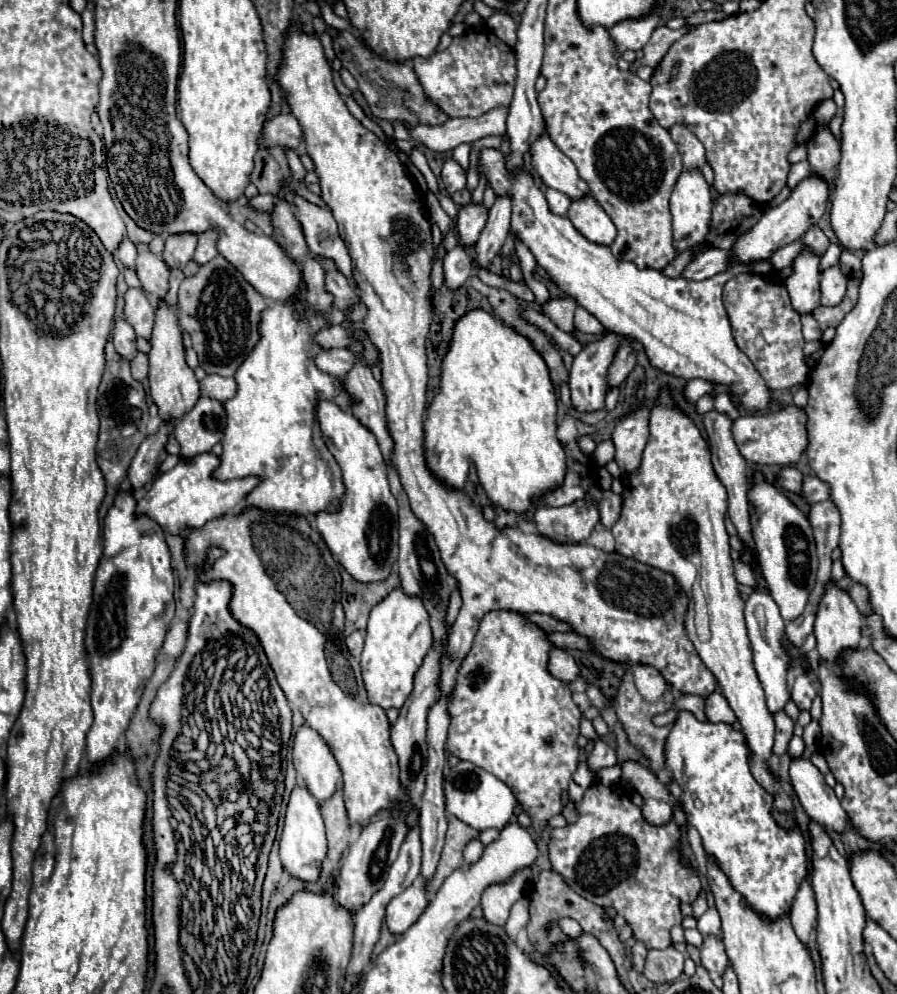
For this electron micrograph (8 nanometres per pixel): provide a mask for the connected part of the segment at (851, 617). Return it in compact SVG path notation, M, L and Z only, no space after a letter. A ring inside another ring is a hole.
M831 581L831 589L823 593L819 599L819 609L815 613L815 627L813 633L817 637L817 651L825 663L835 663L839 653L845 649L855 649L861 639L861 625L863 625L863 615L859 613L857 605L847 597L847 591L837 587L835 581Z

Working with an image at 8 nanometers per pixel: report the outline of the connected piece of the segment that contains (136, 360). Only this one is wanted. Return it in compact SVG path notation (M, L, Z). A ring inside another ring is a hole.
M137 351L137 353L135 353L135 357L131 359L131 373L133 373L133 377L135 377L135 379L143 381L143 379L147 379L147 371L149 371L147 355L145 355L145 353L141 353L141 351Z

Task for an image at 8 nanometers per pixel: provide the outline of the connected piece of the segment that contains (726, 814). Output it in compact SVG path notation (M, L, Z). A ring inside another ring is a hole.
M679 711L673 729L669 733L669 739L665 743L665 757L667 757L665 767L669 771L669 777L675 779L683 789L681 803L683 811L687 813L687 823L691 823L699 831L707 855L713 855L717 859L719 867L725 871L731 885L747 899L747 903L755 911L763 913L769 919L777 919L779 915L787 913L801 879L809 873L805 839L799 829L785 831L771 817L769 809L773 797L753 779L749 771L747 765L749 751L745 747L743 733L739 733L731 725L701 723L695 719L693 713ZM695 801L701 801L701 807L697 807Z

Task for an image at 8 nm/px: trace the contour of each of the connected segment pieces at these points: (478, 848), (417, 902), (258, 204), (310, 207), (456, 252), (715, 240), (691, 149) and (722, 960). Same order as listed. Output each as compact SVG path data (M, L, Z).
M479 839L469 841L469 843L467 843L467 849L465 849L465 863L467 863L467 865L469 865L469 863L475 863L475 861L481 857L481 853L483 853L483 843L481 843Z
M417 883L409 885L403 893L399 893L389 901L387 913L385 913L387 929L393 935L405 933L419 919L419 915L425 911L427 905L429 905L429 899L427 899L425 885L417 885Z
M255 195L247 201L247 205L251 209L255 209L257 213L271 213L271 205L275 205L275 201L283 201L283 197L277 197L277 195Z
M297 193L295 197L287 197L287 201L295 201L295 217L299 217L299 223L303 225L303 235L307 237L311 253L333 259L337 269L351 281L351 257L337 233L337 223L331 211L309 203Z
M457 245L453 251L449 251L443 259L443 269L445 269L445 283L451 289L459 289L461 285L465 285L465 281L469 279L473 265L471 265L471 257L467 255L467 251Z
M723 193L713 201L713 215L711 215L711 225L709 225L709 233L705 237L705 243L711 247L719 247L719 249L731 249L733 243L737 241L737 233L747 233L747 229L751 229L751 225L755 225L755 221L759 221L759 217L763 215L765 207L759 207L757 201L751 201L751 197L743 197L743 193Z
M673 125L669 129L681 157L683 157L683 167L691 169L691 167L701 167L705 163L705 149L703 143L691 133L691 129L687 129L687 125Z
M715 935L705 937L705 941L701 945L701 965L707 971L717 971L717 973L723 973L725 967L729 965L723 941L719 937L715 937Z

